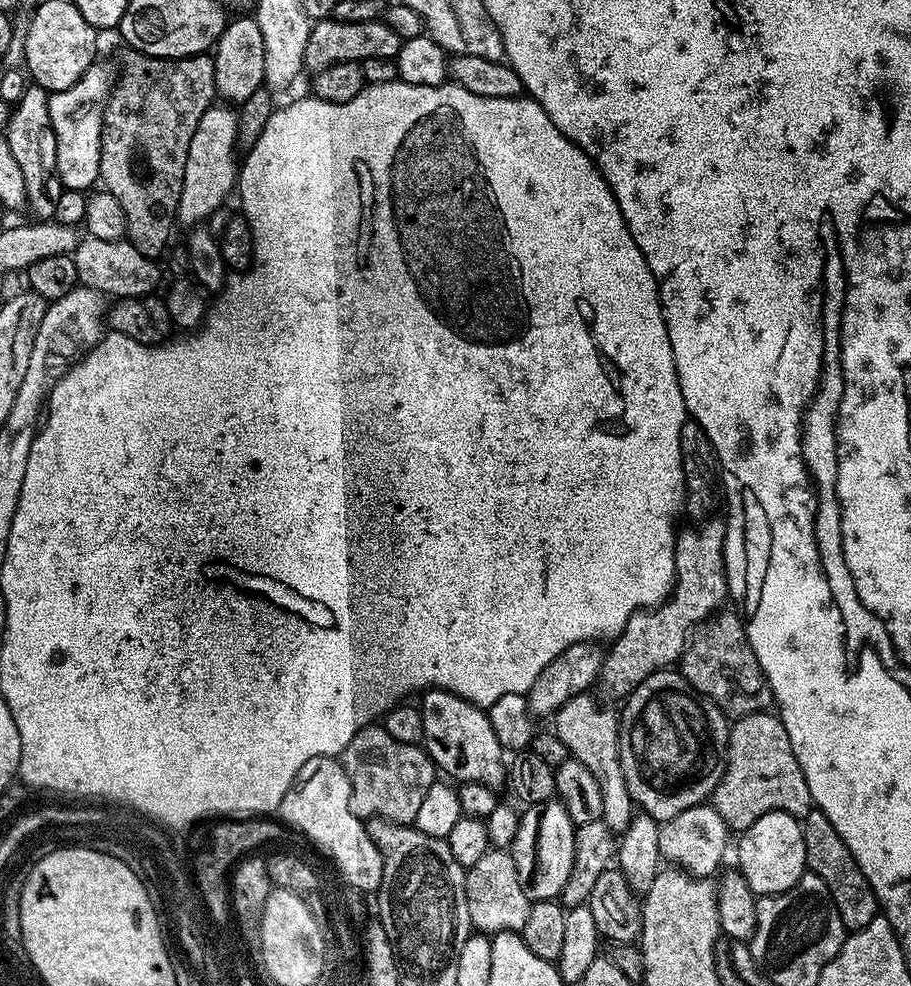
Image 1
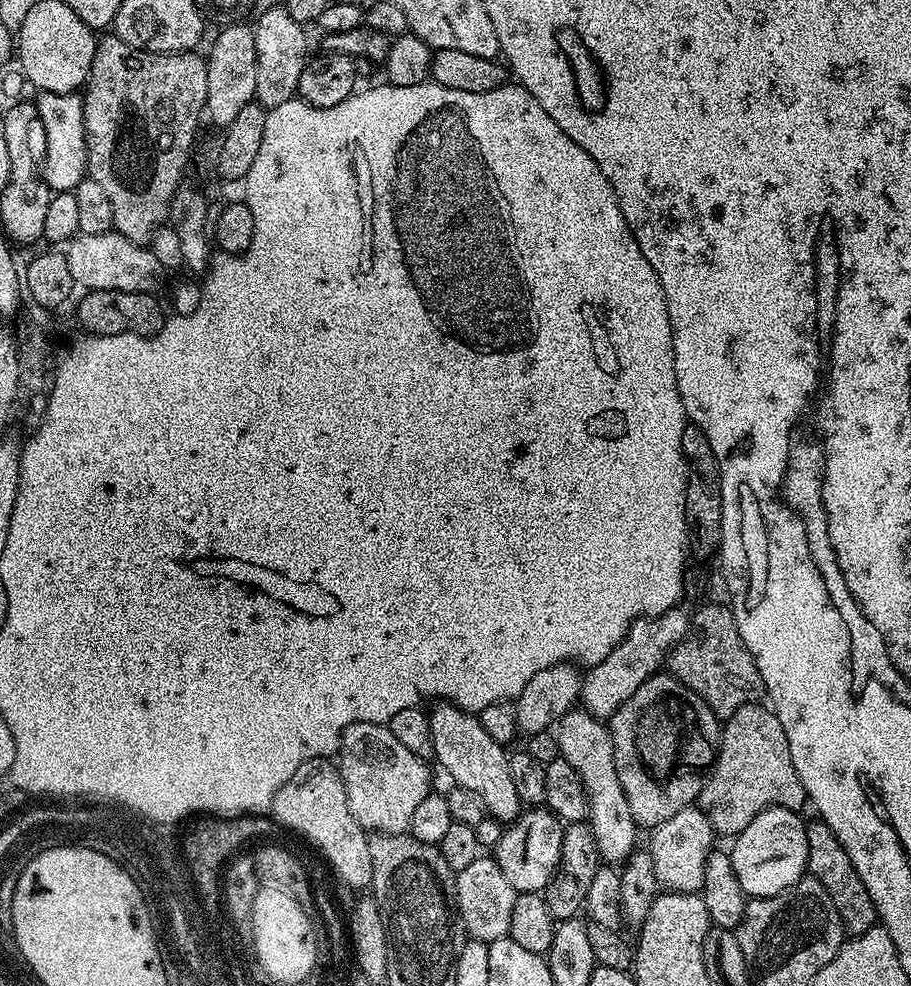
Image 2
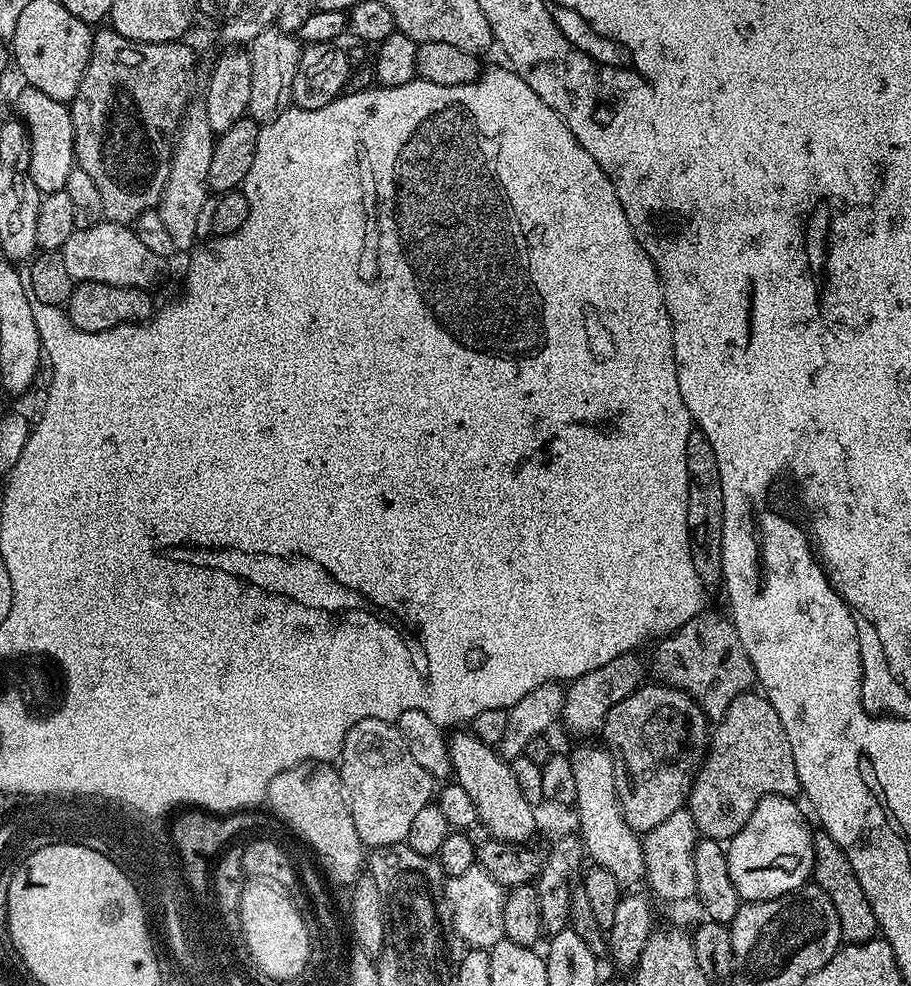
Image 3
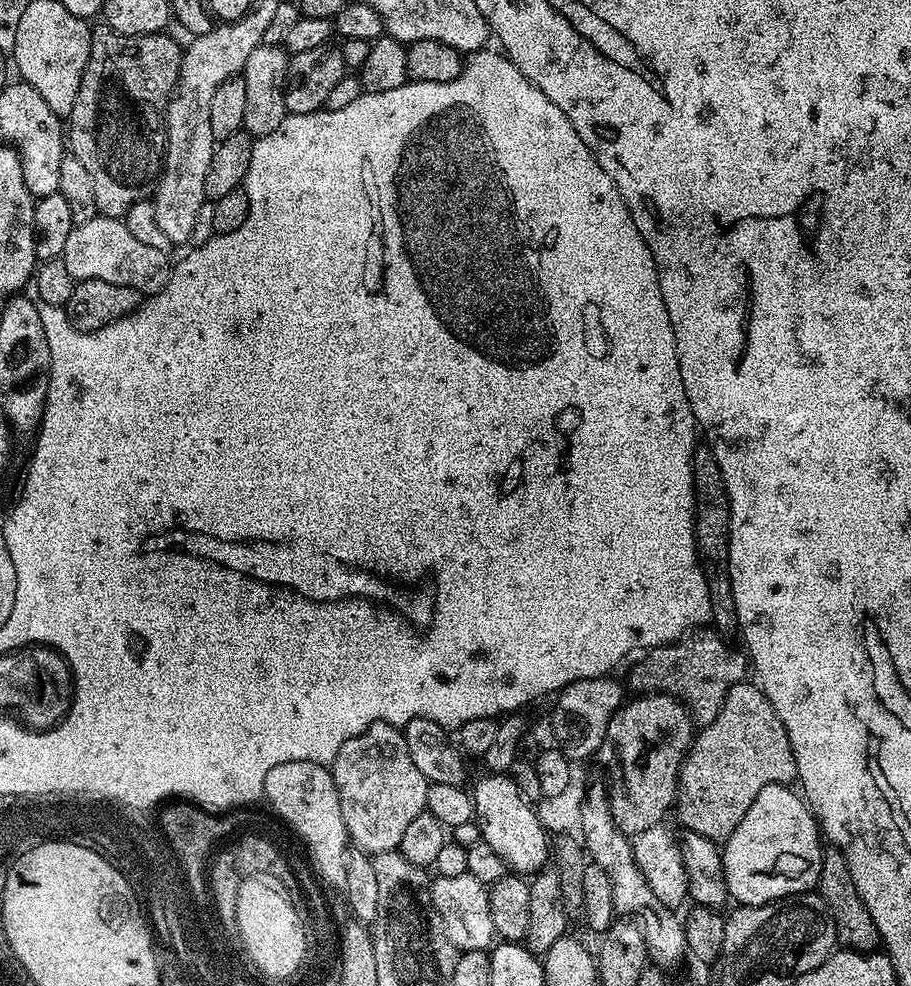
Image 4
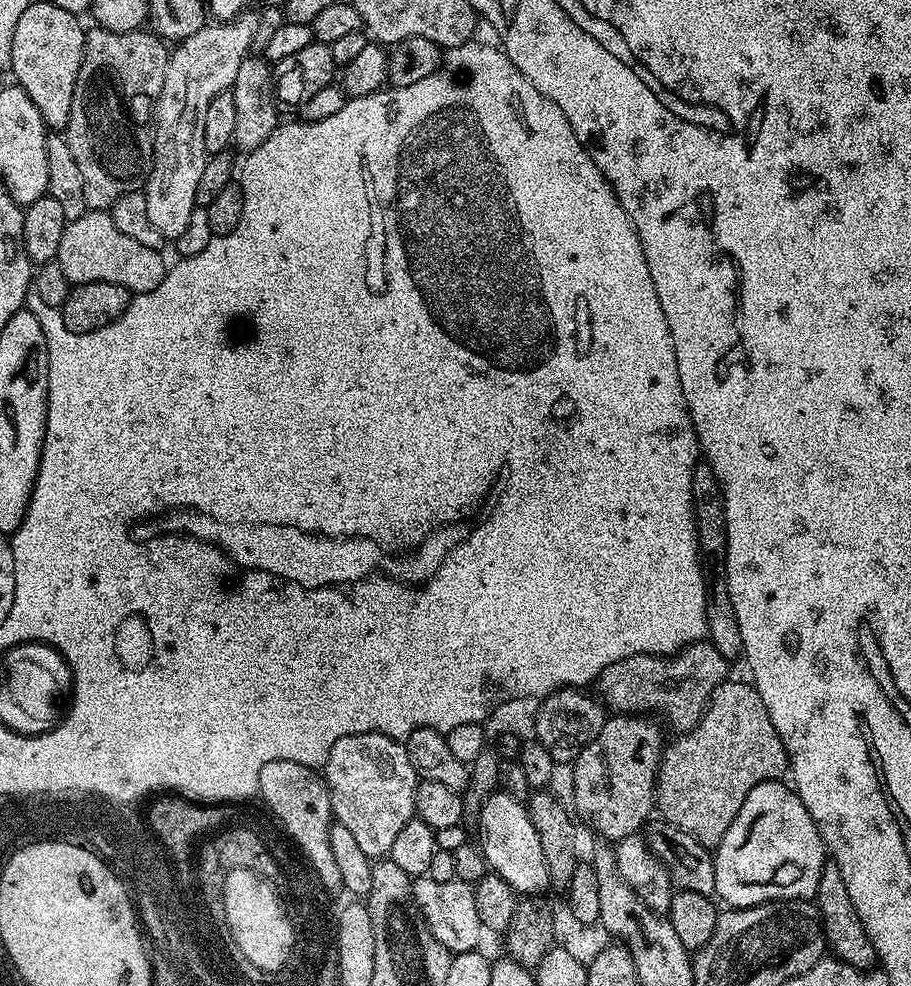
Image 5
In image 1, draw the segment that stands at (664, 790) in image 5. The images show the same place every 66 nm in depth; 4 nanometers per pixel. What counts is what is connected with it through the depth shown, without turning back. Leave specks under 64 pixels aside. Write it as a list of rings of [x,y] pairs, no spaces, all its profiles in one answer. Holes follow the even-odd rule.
[[[771,711],[755,712],[749,716],[739,717],[728,729],[728,763],[724,765],[724,773],[716,789],[710,797],[712,807],[722,814],[733,833],[742,834],[762,814],[785,812],[797,818],[813,811],[814,805],[810,786],[806,786],[806,778],[802,774],[802,766],[798,766],[798,758],[794,758],[794,746],[790,746],[790,738],[786,735],[786,726],[782,726],[779,715]]]

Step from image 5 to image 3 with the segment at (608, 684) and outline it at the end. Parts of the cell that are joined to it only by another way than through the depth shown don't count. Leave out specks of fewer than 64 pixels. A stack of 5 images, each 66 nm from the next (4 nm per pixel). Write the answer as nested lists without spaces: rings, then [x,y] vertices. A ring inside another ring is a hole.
[[[702,611],[657,644],[660,645],[652,652],[652,664],[650,660],[651,675],[653,672],[661,684],[685,692],[709,721],[719,722],[730,710],[730,702],[753,687],[752,663],[727,615]]]

